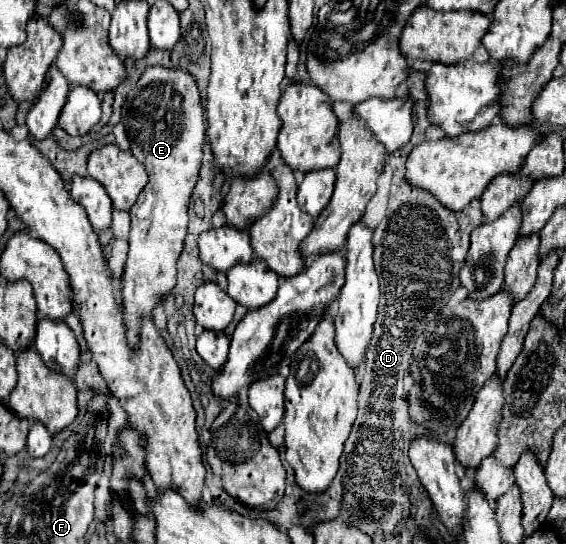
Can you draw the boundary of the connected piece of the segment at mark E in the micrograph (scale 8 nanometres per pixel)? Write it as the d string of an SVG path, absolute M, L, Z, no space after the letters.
M149 67L145 69L145 73L141 75L141 79L137 81L137 85L129 91L127 95L127 101L123 105L123 125L127 129L127 137L131 141L131 153L137 157L139 163L145 165L147 169L147 175L149 175L149 183L145 185L145 189L139 193L139 199L137 203L133 205L133 209L129 211L131 213L131 235L129 235L129 255L127 255L127 263L125 263L125 271L123 271L123 309L125 309L125 327L127 327L127 339L129 343L137 343L137 333L139 333L139 323L137 319L141 315L151 315L153 307L155 307L155 299L157 297L163 297L167 293L173 291L175 287L175 263L181 255L181 249L183 249L183 239L187 235L187 209L189 209L189 203L191 203L191 193L195 189L195 183L199 179L199 169L201 169L201 161L203 161L203 149L205 149L205 121L203 121L203 109L201 109L201 97L199 97L199 89L197 89L197 83L193 79L193 75L189 71L183 71L183 69L165 69L165 67Z

